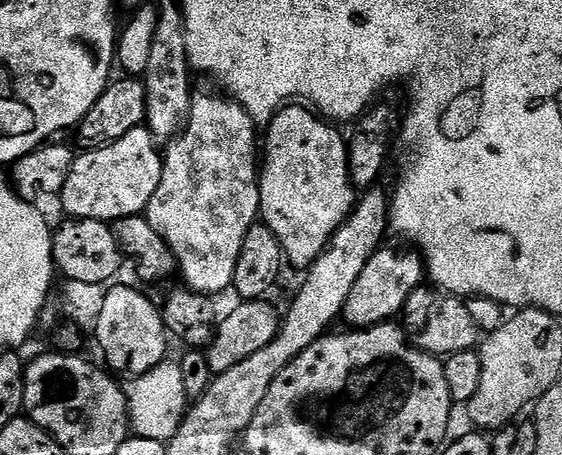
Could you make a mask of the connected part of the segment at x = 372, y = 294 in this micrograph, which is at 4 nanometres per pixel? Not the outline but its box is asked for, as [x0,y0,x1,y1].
[342,247,426,330]

